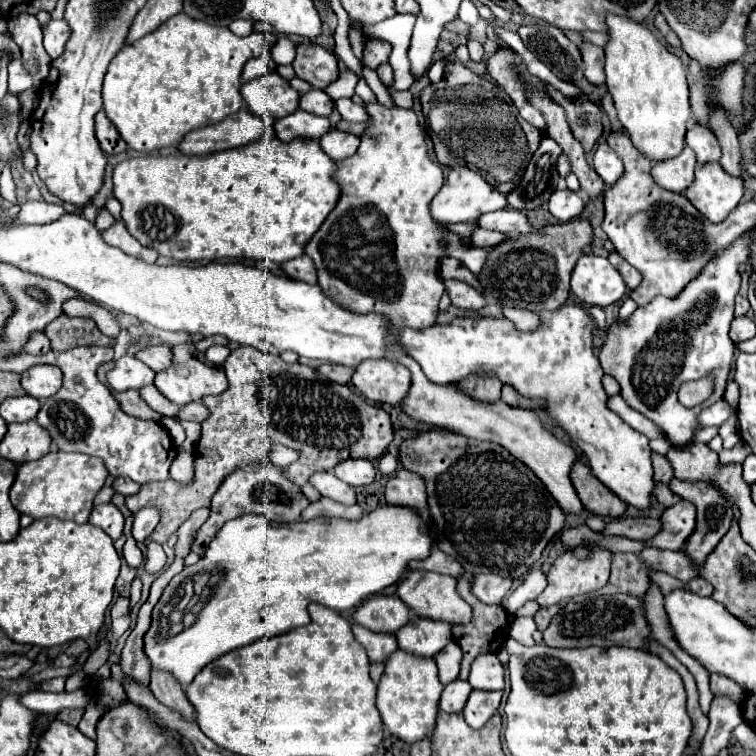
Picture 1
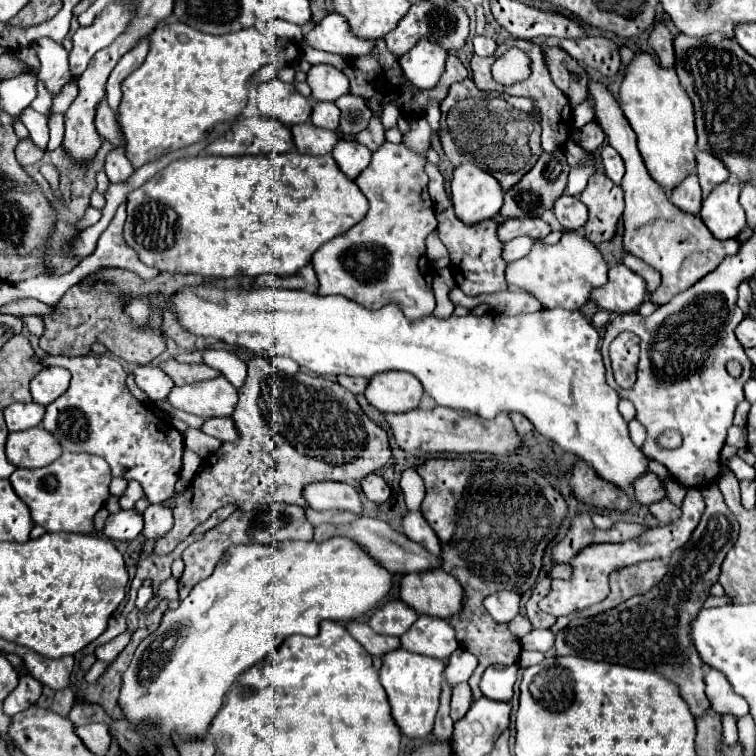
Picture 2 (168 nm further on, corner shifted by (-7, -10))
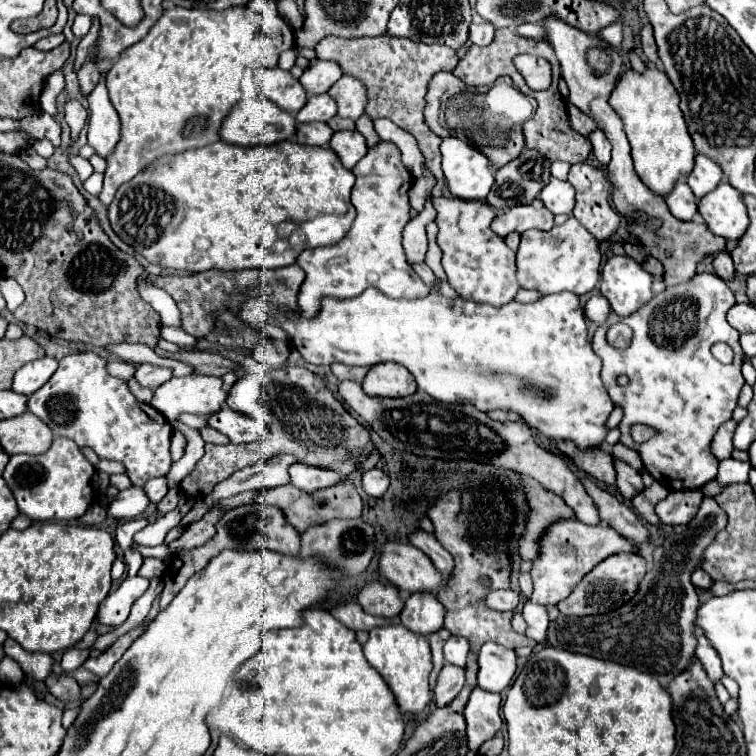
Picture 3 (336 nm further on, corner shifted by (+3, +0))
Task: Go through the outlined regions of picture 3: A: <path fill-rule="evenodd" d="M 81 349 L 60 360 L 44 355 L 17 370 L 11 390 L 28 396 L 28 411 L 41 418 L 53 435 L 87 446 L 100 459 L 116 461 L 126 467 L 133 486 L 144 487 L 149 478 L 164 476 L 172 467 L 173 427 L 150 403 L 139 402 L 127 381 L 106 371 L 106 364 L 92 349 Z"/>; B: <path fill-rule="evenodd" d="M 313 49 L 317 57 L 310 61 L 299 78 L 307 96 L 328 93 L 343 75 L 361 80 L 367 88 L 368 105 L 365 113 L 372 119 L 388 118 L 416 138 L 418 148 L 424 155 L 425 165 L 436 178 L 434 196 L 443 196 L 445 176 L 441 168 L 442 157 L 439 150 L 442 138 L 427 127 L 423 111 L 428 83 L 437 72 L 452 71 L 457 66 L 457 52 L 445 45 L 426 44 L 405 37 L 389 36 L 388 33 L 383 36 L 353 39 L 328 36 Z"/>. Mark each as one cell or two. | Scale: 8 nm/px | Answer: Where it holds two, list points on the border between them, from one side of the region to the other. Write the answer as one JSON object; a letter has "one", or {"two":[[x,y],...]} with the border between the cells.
{"A":{"two":[[59,360],[51,376],[29,397]]},"B":{"two":[[317,57],[335,61],[343,74]]}}

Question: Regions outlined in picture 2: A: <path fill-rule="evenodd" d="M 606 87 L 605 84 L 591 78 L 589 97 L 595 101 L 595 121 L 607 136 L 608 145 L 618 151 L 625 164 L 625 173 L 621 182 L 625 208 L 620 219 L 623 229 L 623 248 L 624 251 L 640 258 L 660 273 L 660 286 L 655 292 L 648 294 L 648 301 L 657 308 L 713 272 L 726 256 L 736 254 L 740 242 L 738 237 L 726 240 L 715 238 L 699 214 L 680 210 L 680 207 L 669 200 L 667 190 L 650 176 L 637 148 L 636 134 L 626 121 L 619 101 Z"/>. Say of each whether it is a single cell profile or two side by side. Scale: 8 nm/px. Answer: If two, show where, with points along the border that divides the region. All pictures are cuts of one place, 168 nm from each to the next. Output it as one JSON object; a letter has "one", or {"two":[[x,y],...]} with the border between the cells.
{"A":"one"}

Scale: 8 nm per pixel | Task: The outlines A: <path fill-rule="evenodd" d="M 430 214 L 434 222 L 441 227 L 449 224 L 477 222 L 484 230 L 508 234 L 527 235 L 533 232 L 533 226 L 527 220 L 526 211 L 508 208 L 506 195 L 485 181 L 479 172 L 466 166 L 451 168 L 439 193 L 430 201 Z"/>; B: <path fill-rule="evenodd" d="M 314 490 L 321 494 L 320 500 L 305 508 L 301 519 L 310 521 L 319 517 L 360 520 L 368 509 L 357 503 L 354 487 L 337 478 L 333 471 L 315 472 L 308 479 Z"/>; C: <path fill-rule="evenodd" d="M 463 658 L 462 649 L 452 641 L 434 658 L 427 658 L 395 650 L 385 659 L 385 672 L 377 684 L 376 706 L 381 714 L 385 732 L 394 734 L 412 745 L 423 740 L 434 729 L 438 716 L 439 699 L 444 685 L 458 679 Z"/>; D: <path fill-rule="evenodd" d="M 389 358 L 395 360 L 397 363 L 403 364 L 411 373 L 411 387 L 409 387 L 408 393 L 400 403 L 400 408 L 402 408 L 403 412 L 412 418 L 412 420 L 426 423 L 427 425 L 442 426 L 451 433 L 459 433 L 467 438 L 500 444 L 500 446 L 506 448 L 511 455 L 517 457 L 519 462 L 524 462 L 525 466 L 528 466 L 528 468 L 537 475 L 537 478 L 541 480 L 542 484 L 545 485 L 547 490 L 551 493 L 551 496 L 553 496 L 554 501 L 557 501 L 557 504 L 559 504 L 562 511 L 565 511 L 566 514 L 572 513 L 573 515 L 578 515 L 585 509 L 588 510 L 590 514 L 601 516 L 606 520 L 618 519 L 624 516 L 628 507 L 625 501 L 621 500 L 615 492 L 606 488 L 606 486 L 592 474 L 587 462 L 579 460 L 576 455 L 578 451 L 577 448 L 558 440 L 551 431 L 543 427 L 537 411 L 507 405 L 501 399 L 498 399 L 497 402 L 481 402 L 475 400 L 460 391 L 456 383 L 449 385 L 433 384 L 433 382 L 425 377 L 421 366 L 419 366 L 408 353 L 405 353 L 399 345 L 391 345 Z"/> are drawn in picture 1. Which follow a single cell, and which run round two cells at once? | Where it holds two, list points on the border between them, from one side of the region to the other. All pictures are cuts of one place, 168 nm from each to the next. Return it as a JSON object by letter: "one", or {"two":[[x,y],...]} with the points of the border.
{"A":{"two":[[507,207],[487,211],[476,221]]},"B":{"two":[[321,497],[328,497],[346,505],[356,503]]},"C":{"two":[[434,658],[438,679],[444,684]]},"D":{"two":[[578,460],[570,467],[569,478],[584,508]]}}

